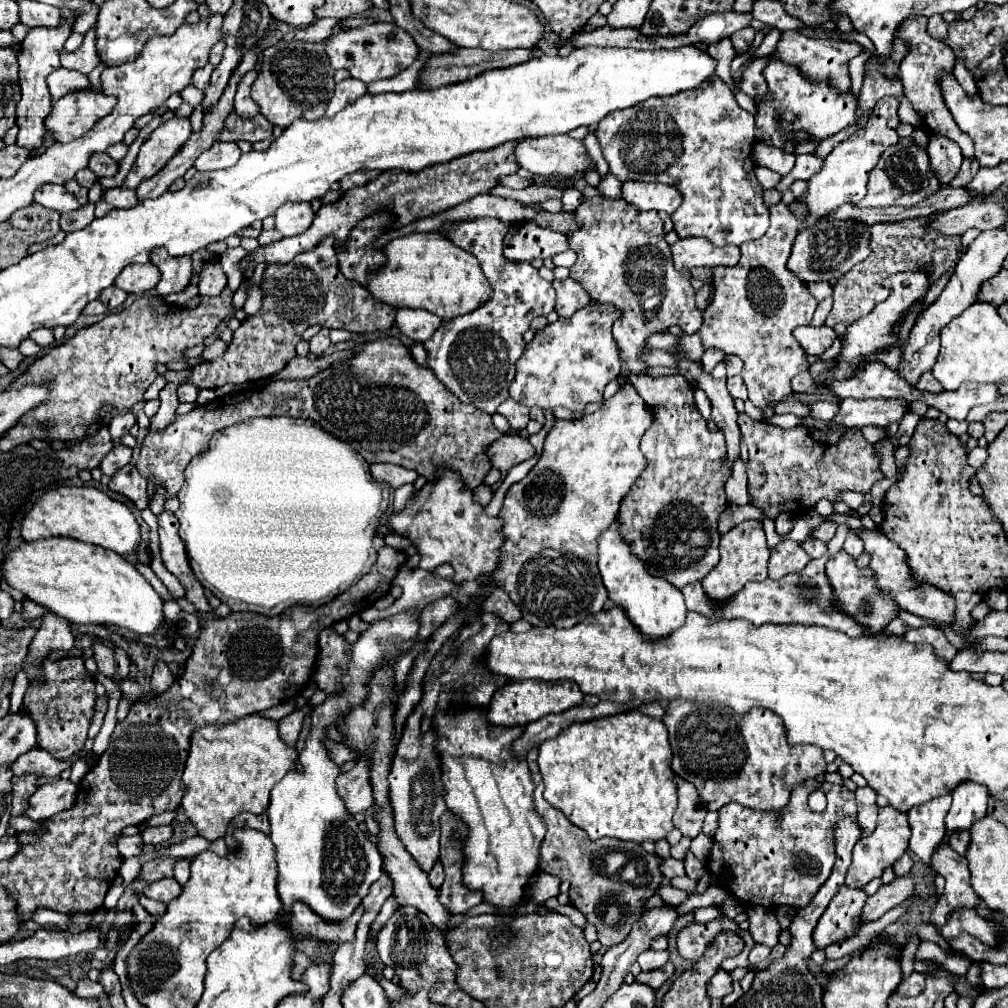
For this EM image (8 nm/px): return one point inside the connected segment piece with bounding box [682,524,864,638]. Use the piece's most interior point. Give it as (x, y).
(805, 597)

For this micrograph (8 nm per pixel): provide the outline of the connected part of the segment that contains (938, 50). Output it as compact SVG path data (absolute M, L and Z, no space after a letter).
M906 18L898 30L896 30L896 38L904 40L908 44L908 54L904 56L904 60L900 62L900 80L904 86L904 94L910 100L910 104L914 106L914 110L922 116L922 122L936 134L944 134L948 138L952 138L954 142L958 142L958 146L962 148L962 154L966 158L974 156L974 148L972 148L972 138L964 132L960 132L960 128L954 124L954 118L950 114L950 110L946 108L942 94L940 94L940 86L938 86L938 76L942 70L952 70L956 56L952 52L952 48L948 48L944 42L934 40L928 32L926 32L926 24L928 18Z

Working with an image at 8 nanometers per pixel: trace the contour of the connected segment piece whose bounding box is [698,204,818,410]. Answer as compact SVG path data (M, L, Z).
M786 204L772 206L768 232L762 238L740 246L742 256L736 266L718 266L712 270L714 298L702 312L704 324L700 326L698 336L704 350L714 348L724 354L740 356L744 362L742 380L748 388L748 398L760 410L786 398L792 392L792 378L808 372L810 366L806 352L792 336L796 326L810 324L818 306L818 300L808 292L808 286L788 272L786 266L798 230L800 224L794 220Z

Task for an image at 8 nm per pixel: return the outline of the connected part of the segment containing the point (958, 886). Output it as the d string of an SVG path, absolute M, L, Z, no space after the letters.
M938 844L938 848L932 854L930 866L940 872L946 878L946 888L942 894L942 900L932 912L932 924L942 926L948 918L948 914L956 908L978 908L980 916L988 916L990 910L986 904L978 898L978 894L970 886L970 870L964 856L954 852L948 844Z

